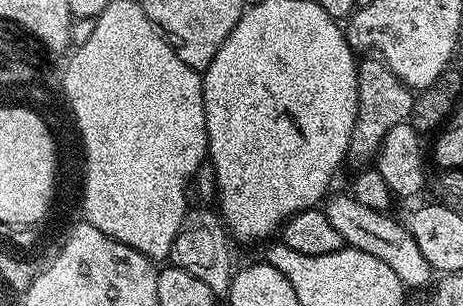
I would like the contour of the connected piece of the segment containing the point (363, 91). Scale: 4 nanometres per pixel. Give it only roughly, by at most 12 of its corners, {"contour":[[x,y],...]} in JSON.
{"contour":[[379,58],[357,66],[348,159],[376,157],[414,93]]}

